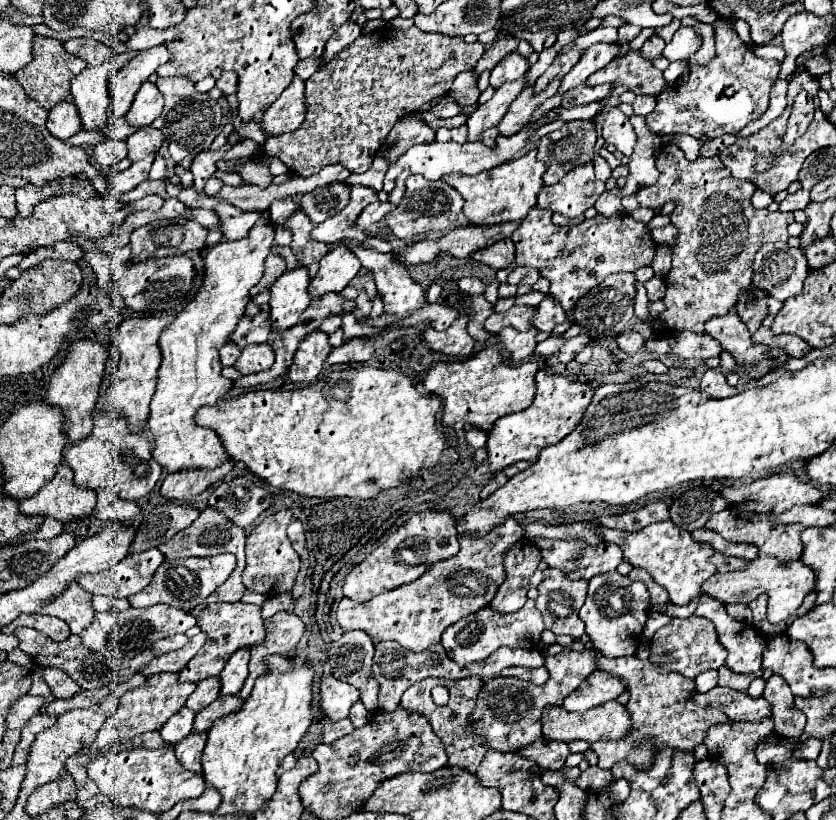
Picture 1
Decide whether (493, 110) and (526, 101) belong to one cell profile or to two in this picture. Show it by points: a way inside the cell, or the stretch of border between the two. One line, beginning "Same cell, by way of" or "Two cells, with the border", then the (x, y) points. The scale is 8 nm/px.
Two cells, with the border (497, 127), (500, 124), (502, 117), (504, 117), (504, 115), (508, 112), (508, 107), (510, 107), (512, 101), (516, 99), (516, 97), (525, 88)

